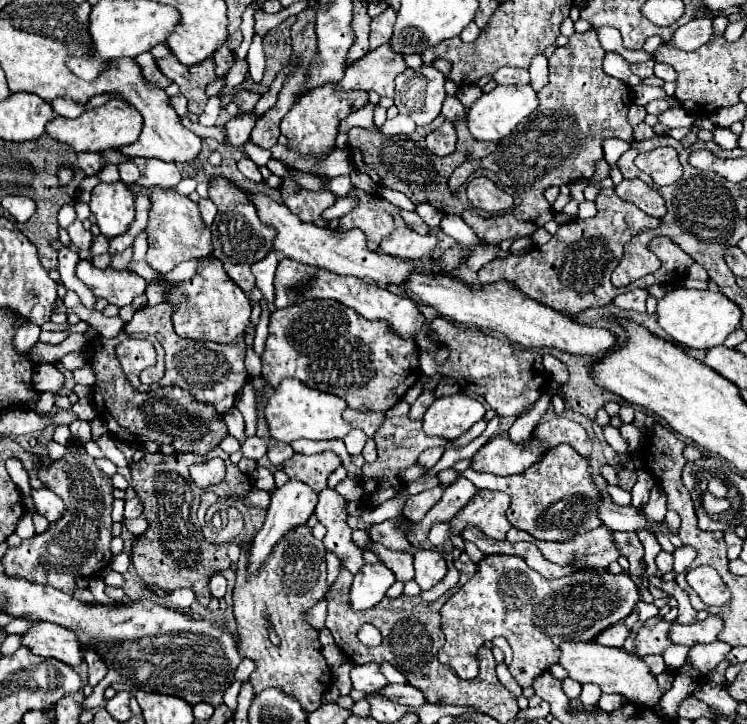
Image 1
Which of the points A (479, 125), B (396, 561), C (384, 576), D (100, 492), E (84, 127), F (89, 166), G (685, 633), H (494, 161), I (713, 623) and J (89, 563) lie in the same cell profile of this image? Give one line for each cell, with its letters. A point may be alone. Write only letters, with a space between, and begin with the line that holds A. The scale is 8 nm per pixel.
A
B
C
D J
E
F
G I
H

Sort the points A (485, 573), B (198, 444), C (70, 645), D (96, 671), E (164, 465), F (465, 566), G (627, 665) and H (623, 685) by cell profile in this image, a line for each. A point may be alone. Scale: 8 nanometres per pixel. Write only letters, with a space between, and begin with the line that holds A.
A
B
C
D
E
F
G H

